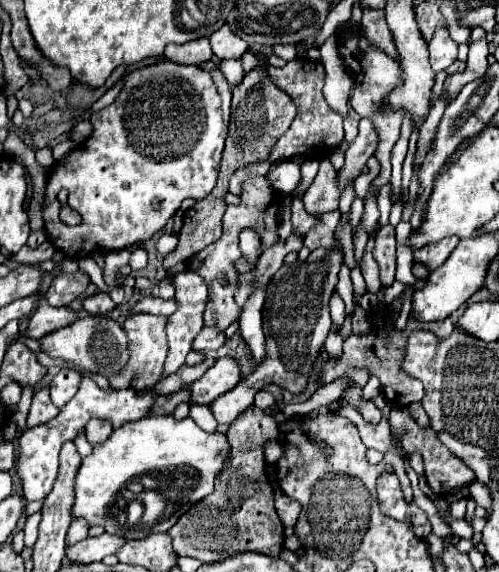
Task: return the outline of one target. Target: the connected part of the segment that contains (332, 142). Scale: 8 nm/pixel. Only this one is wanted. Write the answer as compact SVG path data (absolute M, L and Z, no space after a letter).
M292 59L282 69L268 67L268 75L270 75L270 79L274 79L278 89L286 89L286 93L294 99L294 103L298 105L298 115L292 121L290 129L272 147L272 151L270 151L266 160L251 163L248 167L239 169L233 174L229 182L229 192L234 195L240 194L241 184L244 179L265 176L272 163L282 161L282 159L292 159L296 155L302 155L302 157L312 155L312 159L322 159L322 157L326 157L326 151L330 155L344 139L342 115L338 115L334 109L330 109L330 105L326 103L326 99L322 95L324 71L322 71L322 67L318 63L314 63L310 59Z

